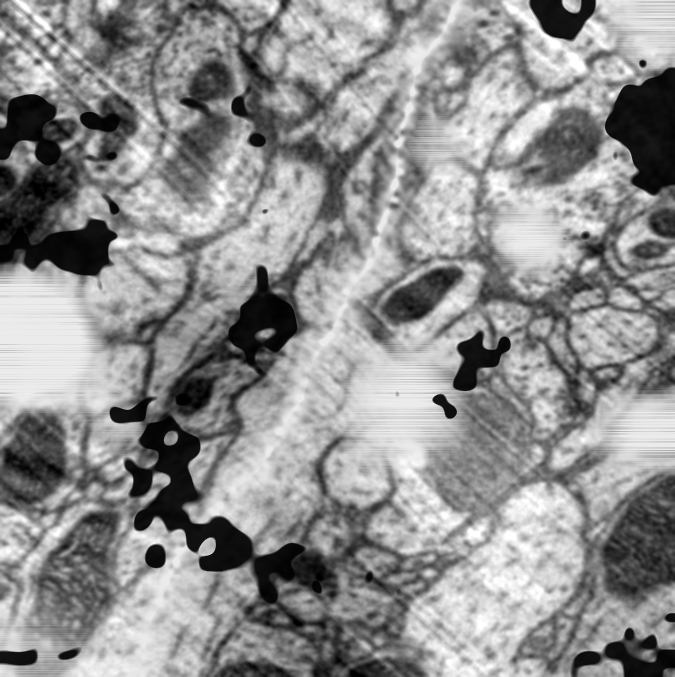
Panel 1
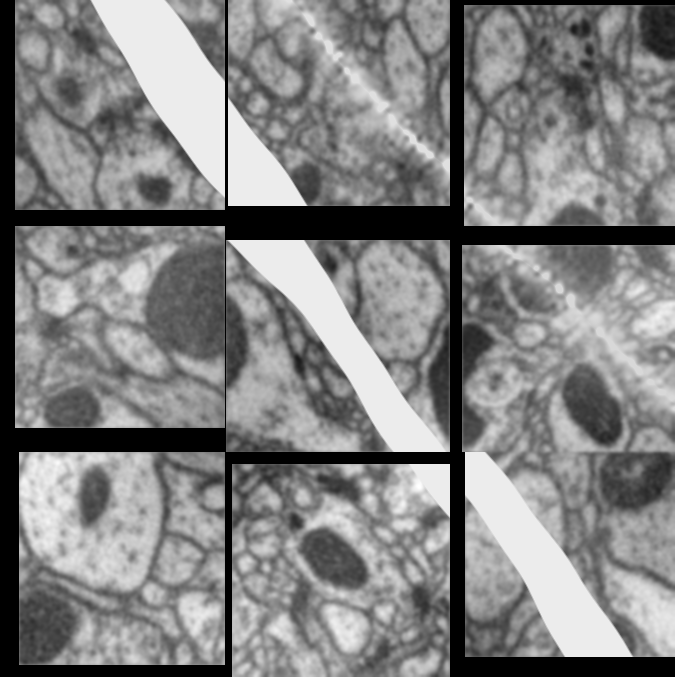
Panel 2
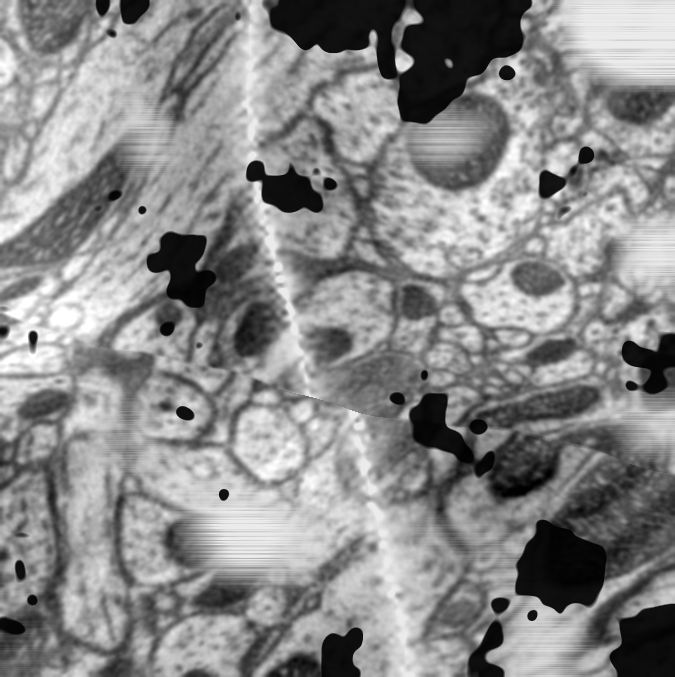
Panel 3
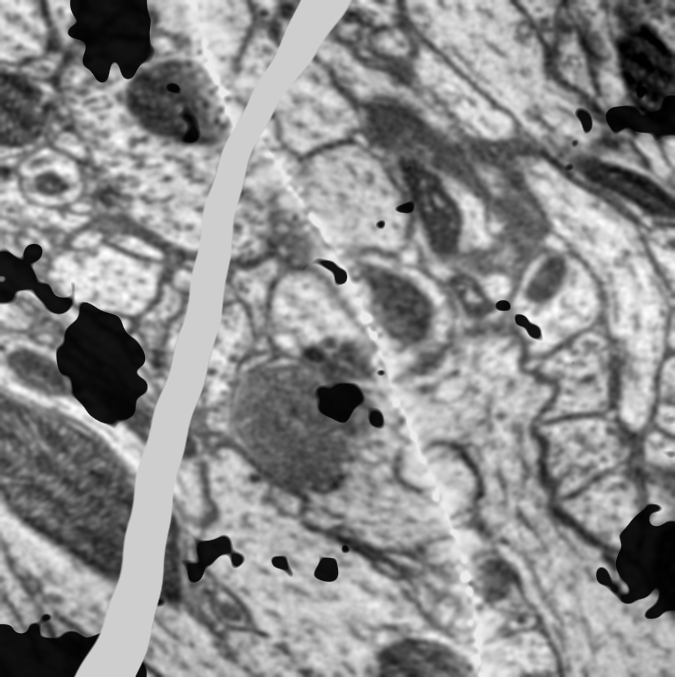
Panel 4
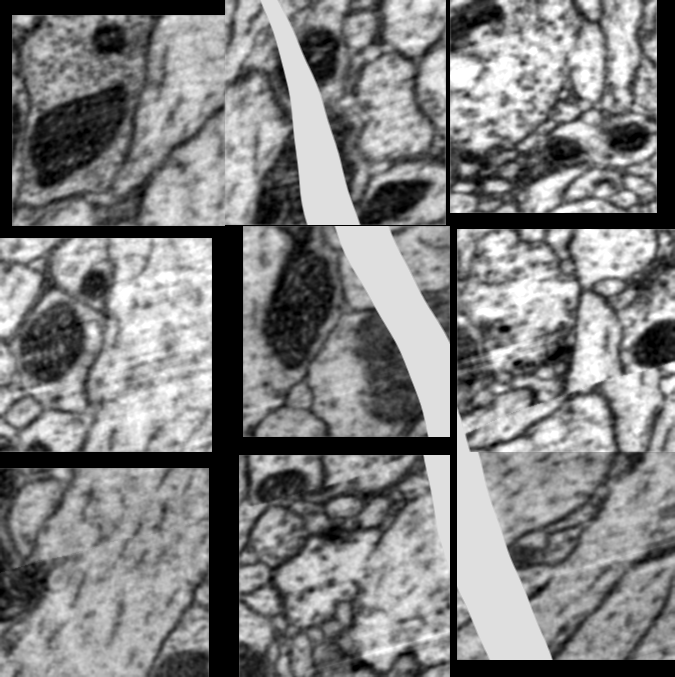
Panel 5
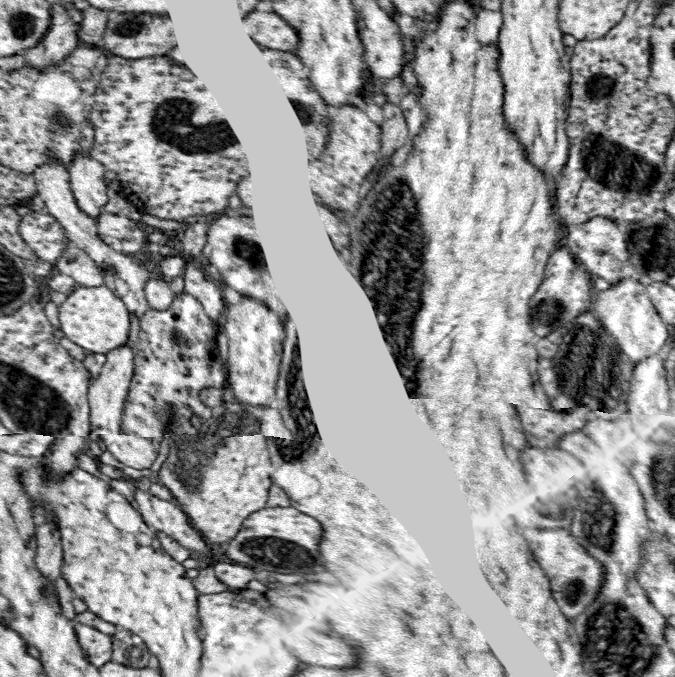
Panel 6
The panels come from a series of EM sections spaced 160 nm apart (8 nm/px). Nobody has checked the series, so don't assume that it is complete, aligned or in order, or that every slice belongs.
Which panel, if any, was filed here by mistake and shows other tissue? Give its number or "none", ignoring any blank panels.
2

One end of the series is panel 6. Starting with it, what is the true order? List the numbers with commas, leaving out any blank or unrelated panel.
6, 5, 1, 4, 3

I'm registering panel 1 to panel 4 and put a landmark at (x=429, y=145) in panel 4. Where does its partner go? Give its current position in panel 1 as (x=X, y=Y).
(x=372, y=188)

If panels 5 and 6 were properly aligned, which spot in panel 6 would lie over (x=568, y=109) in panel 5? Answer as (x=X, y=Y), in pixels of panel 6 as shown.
(x=110, y=196)

